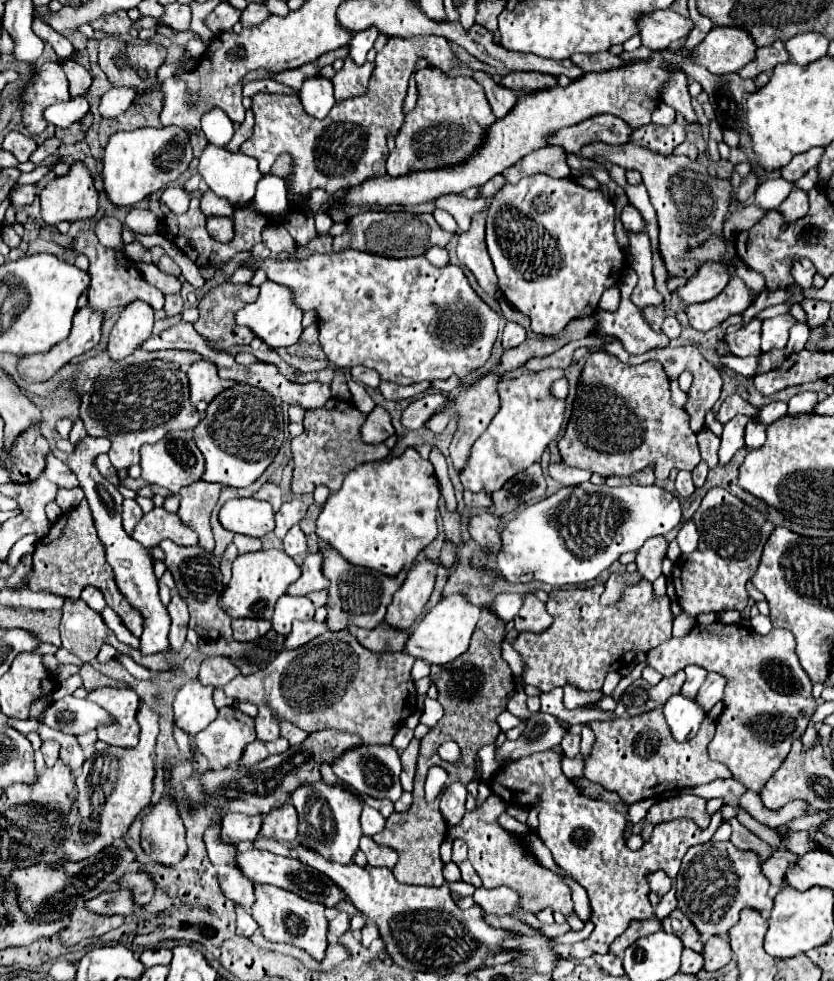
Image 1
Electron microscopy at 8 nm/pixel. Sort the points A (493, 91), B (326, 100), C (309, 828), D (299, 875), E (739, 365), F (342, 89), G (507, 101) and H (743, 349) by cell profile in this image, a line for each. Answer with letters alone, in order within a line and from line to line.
A G
B
C
D
E
F
H

